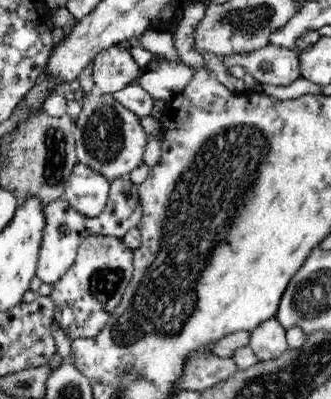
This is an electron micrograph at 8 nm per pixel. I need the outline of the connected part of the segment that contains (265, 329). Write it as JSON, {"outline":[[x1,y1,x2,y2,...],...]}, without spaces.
{"outline":[[275,317,250,331,251,348,259,361,279,358,287,349,286,330]]}

